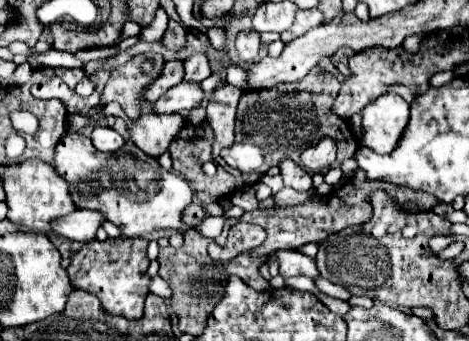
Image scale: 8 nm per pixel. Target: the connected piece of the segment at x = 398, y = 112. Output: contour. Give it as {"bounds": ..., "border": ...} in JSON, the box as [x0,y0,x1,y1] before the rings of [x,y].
{"bounds":[361,91,409,153],"border":[[[387,91],[381,97],[377,97],[377,101],[369,103],[367,109],[361,109],[361,117],[363,117],[363,143],[377,151],[377,153],[391,153],[399,141],[399,137],[403,135],[403,129],[409,123],[409,103],[403,101],[401,97],[397,97],[395,93]]]}

